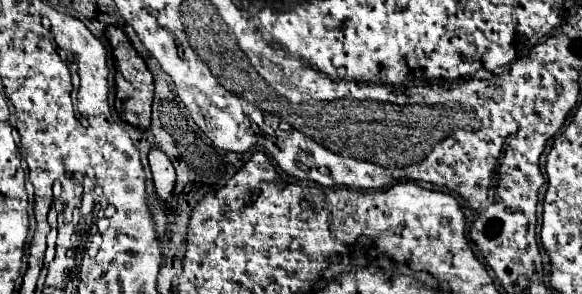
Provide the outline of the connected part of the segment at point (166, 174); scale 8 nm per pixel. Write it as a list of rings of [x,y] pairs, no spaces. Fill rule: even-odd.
[[[158,148],[150,150],[148,160],[150,160],[150,170],[152,170],[156,196],[158,196],[158,200],[162,200],[164,206],[168,206],[172,202],[172,188],[176,184],[176,174],[174,174],[172,162]]]

